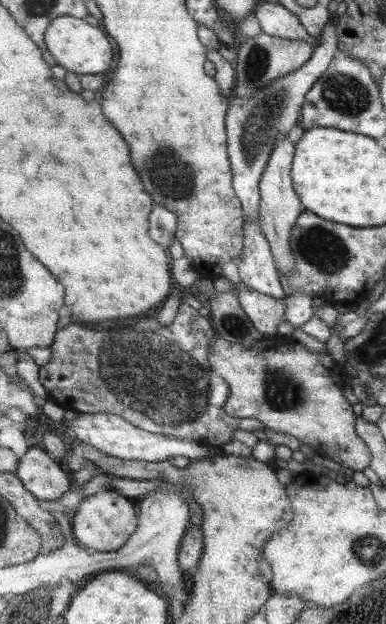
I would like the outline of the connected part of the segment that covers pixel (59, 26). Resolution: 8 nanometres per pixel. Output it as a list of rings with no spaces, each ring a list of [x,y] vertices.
[[[61,16],[55,18],[46,31],[46,44],[48,50],[57,58],[58,65],[67,67],[69,71],[81,75],[95,75],[109,71],[113,67],[113,45],[101,27],[93,27],[87,21],[78,17]]]

